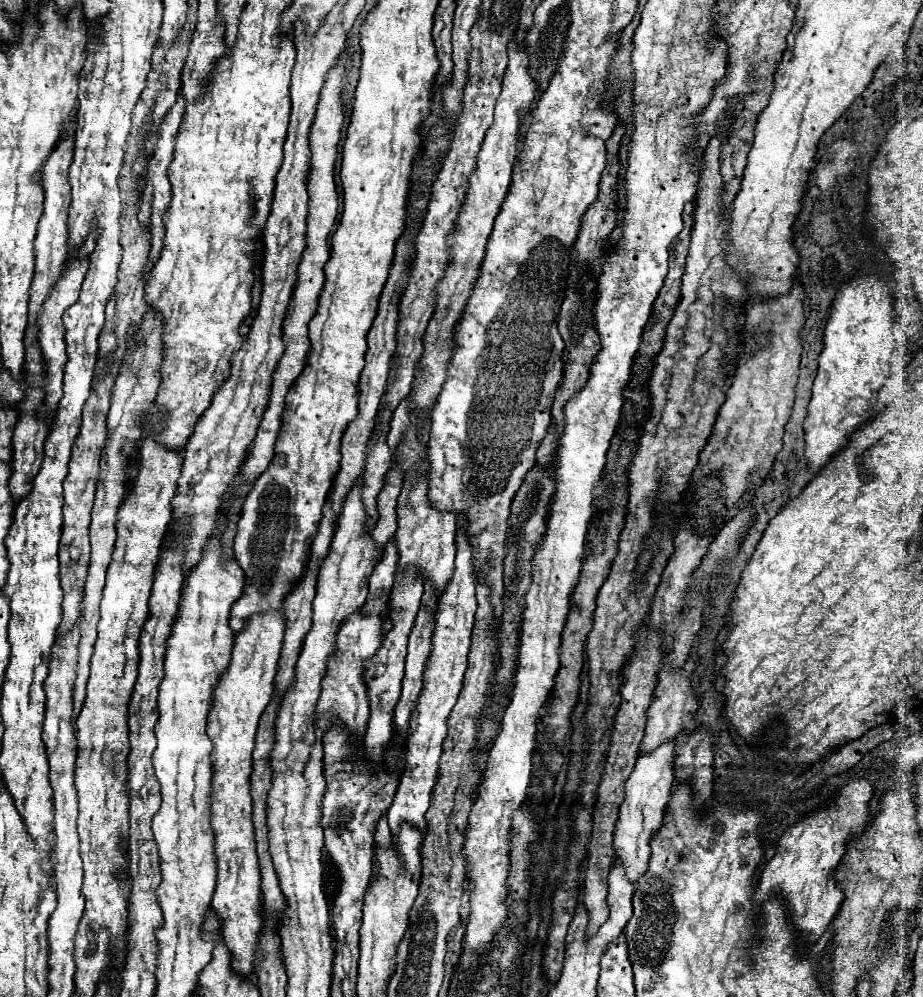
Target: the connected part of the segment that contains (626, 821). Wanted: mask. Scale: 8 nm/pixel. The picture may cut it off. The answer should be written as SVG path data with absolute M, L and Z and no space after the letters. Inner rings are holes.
M663 743L655 751L639 755L635 769L625 783L625 799L619 807L619 821L615 829L613 847L617 853L617 863L621 863L629 883L633 885L641 879L641 875L645 875L647 863L651 859L649 841L655 835L655 831L659 831L659 827L663 825L663 811L673 787L673 771L671 771L673 757L675 757L675 743Z

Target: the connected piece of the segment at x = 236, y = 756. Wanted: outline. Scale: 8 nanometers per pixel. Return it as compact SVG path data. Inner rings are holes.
M267 611L267 613L261 613L261 615L255 615L255 617L251 617L249 621L247 621L247 627L241 631L241 633L237 633L235 635L235 643L233 643L233 651L231 651L231 661L229 661L229 669L221 675L221 681L219 681L219 685L217 685L217 689L215 689L215 703L213 703L213 709L211 709L211 713L209 713L209 725L207 725L207 733L209 733L209 737L211 737L211 741L213 741L213 753L211 753L211 765L213 765L213 791L211 791L211 829L213 829L213 833L215 833L215 855L217 855L217 889L215 889L215 895L213 895L213 909L215 909L215 913L223 919L223 937L225 937L225 945L227 945L227 949L231 951L231 955L233 955L233 969L239 973L239 975L245 975L245 977L253 977L253 979L257 979L255 975L253 975L253 961L255 961L255 949L257 949L257 933L259 933L259 929L261 929L261 919L259 919L259 907L261 907L261 875L259 875L259 863L257 863L257 853L255 853L255 833L253 833L253 823L251 823L251 811L253 811L253 807L251 807L251 795L249 795L249 775L251 775L251 751L253 751L253 747L255 747L255 733L257 733L257 725L259 725L259 719L261 719L261 713L265 711L265 707L267 707L267 703L271 701L271 695L273 695L273 679L275 679L275 673L277 673L277 663L279 663L279 655L281 655L281 645L283 645L283 633L285 633L285 613L283 611Z

